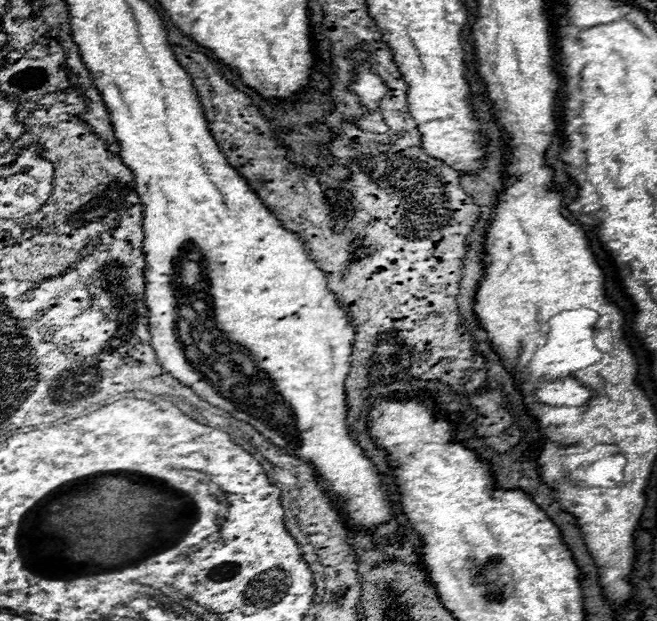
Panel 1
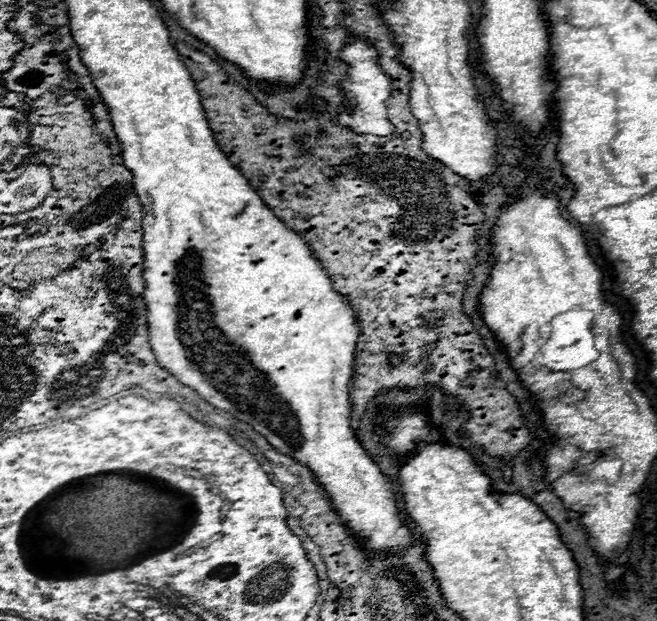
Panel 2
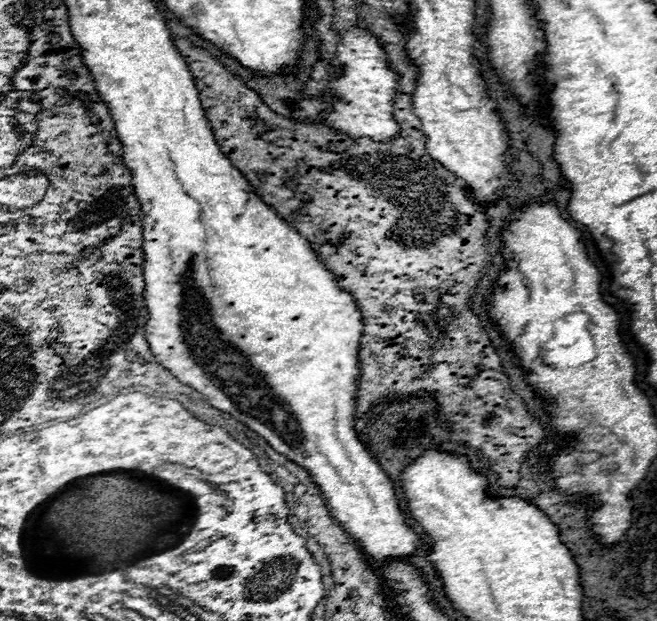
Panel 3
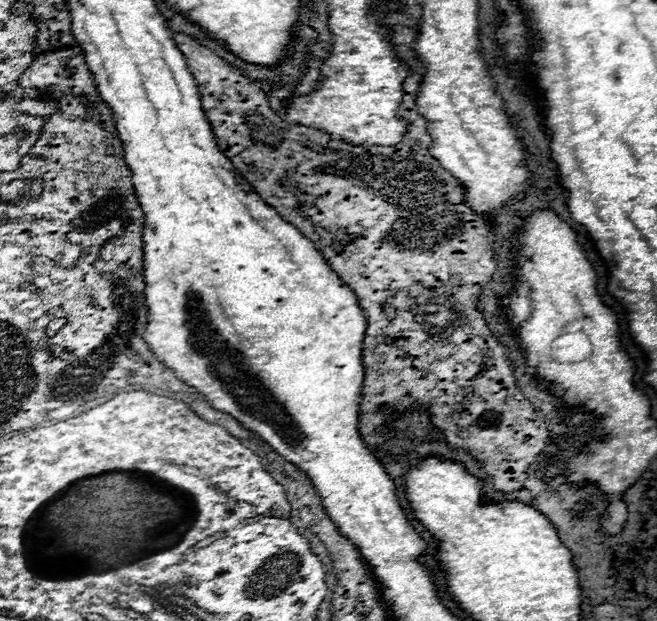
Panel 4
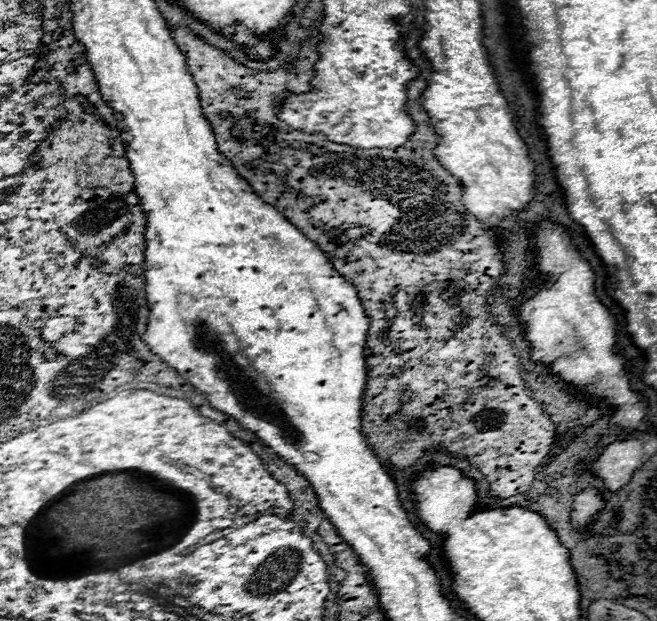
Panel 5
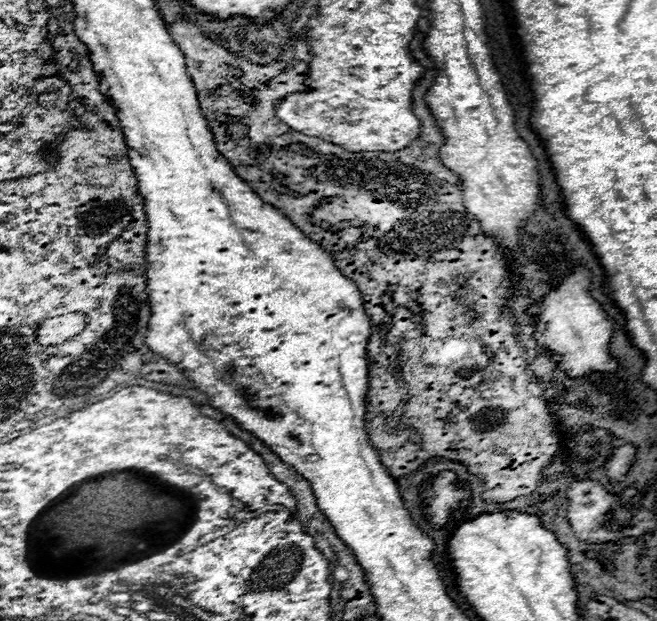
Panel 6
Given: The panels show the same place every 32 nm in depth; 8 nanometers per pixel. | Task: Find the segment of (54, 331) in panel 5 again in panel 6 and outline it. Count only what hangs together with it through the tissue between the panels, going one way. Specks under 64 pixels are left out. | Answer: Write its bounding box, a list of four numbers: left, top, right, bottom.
[38,314,86,346]

